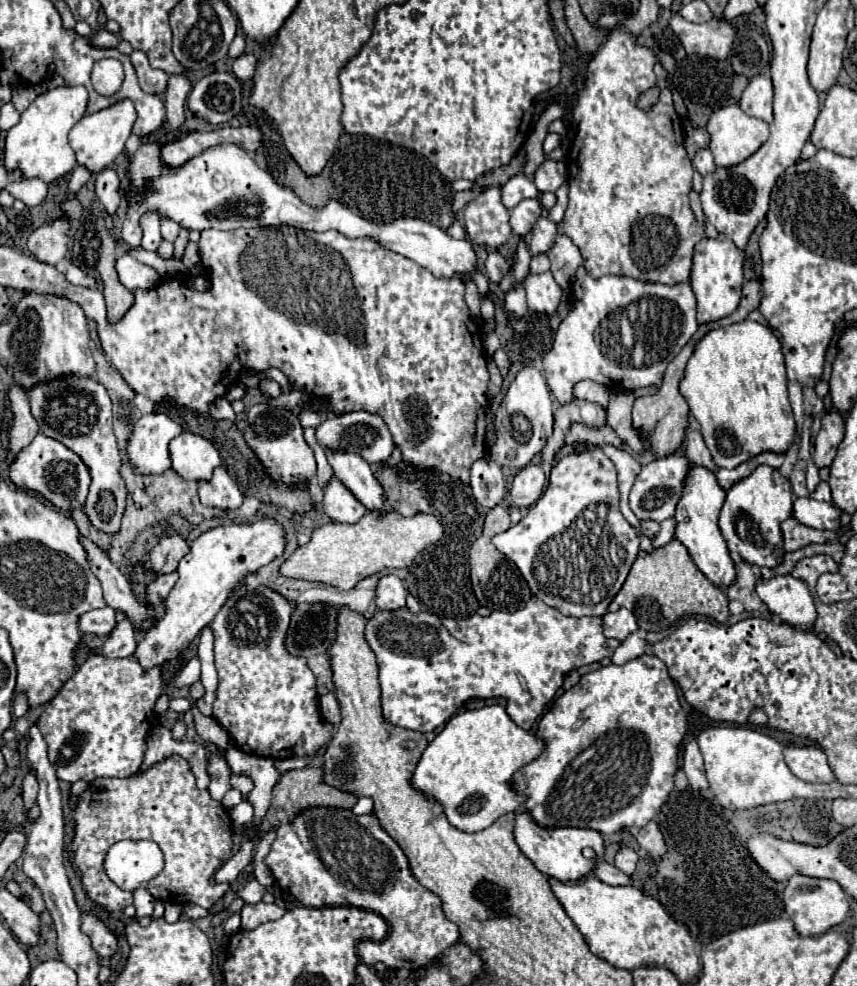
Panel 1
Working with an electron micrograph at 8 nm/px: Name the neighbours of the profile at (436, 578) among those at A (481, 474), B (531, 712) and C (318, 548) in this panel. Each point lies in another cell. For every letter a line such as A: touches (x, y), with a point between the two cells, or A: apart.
A: touches (475, 499)
B: touches (447, 618)
C: touches (424, 513)

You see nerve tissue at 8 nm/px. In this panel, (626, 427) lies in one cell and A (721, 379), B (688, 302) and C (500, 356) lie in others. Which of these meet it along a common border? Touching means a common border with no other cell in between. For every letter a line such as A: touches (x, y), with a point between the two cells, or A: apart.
A: apart
B: touches (621, 389)
C: apart

